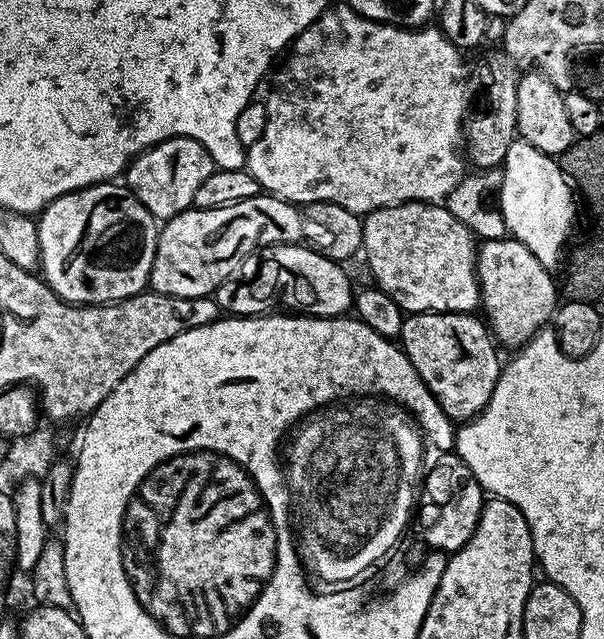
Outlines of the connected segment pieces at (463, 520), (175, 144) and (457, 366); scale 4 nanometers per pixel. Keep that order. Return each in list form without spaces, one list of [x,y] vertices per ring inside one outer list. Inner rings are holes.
[[[444,454],[439,458],[441,460],[422,476],[424,501],[420,507],[422,526],[418,529],[418,535],[429,548],[451,554],[470,542],[476,523],[480,520],[480,511],[486,503],[486,494],[478,494],[481,488],[478,478],[474,478],[471,470],[466,470],[459,456]]]
[[[175,136],[141,152],[128,165],[126,186],[157,222],[163,222],[193,207],[194,193],[210,178],[213,170],[210,154],[197,140]]]
[[[414,312],[405,315],[398,343],[449,420],[467,422],[483,412],[494,394],[494,386],[500,380],[502,360],[500,364],[496,357],[494,337],[479,315],[471,312]]]

